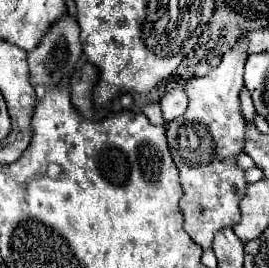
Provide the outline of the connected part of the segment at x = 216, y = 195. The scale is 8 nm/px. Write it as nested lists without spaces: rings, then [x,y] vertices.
[[[243,33],[237,39],[237,45],[223,55],[223,61],[207,77],[195,77],[185,85],[185,91],[189,95],[189,107],[185,115],[165,125],[169,151],[181,173],[181,185],[185,191],[181,199],[181,211],[185,213],[185,231],[201,249],[211,249],[213,235],[223,227],[233,227],[241,219],[239,201],[245,195],[247,181],[245,181],[245,171],[237,165],[237,155],[243,151],[245,129],[247,129],[247,123],[239,107],[239,91],[243,89],[245,61],[247,61],[247,47],[245,47],[245,33]]]

